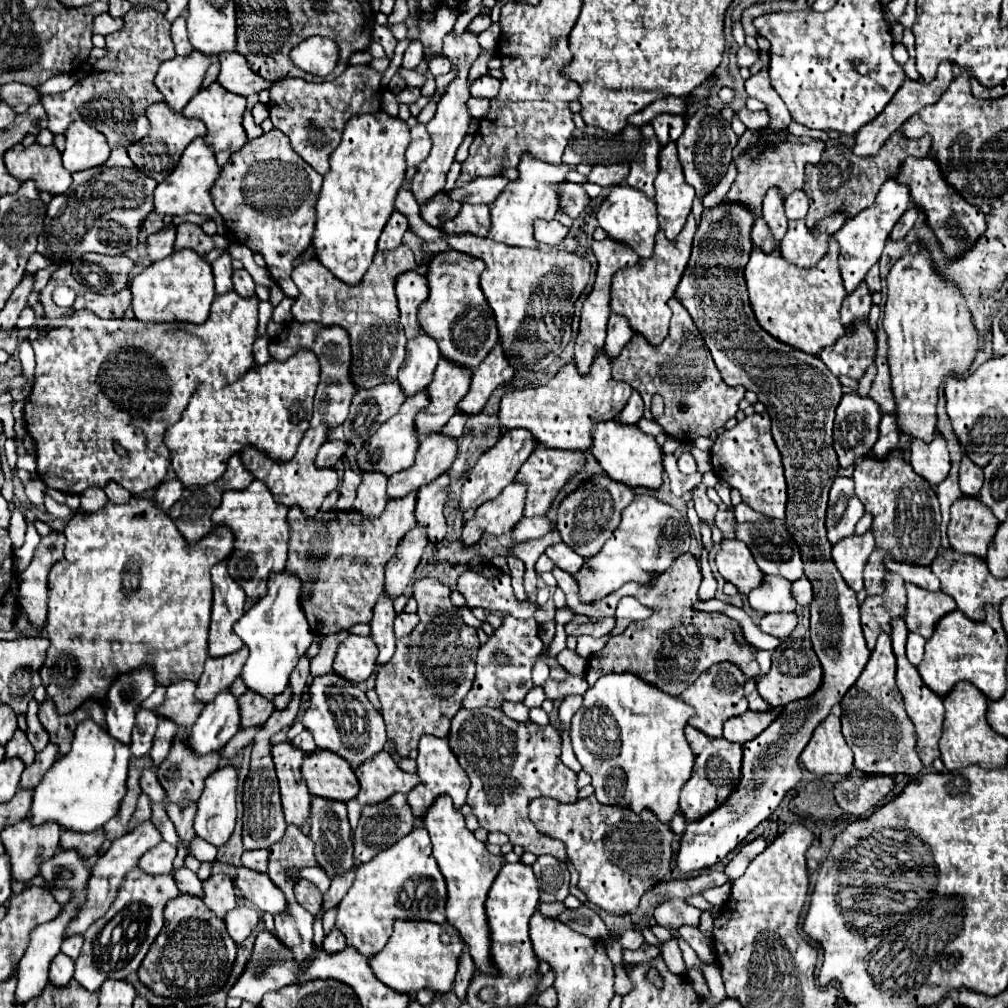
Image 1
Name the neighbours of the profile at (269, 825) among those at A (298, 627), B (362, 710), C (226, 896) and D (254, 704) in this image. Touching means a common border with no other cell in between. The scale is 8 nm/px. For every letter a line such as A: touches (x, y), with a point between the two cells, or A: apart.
A: touches (292, 671)
B: touches (306, 687)
C: apart
D: touches (268, 717)

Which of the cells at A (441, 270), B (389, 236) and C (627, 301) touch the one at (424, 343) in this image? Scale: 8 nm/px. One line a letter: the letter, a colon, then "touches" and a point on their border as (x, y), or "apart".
A: touches (434, 340)
B: apart
C: apart

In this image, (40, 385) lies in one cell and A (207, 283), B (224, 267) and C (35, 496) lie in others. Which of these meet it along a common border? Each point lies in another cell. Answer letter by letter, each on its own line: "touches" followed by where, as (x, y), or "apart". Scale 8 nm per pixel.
A: touches (209, 311)
B: touches (225, 292)
C: touches (43, 481)

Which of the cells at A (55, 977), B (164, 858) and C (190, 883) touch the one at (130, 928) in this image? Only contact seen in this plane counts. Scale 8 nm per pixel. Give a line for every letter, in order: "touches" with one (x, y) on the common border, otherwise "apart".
A: touches (74, 970)
B: touches (152, 874)
C: touches (175, 883)

